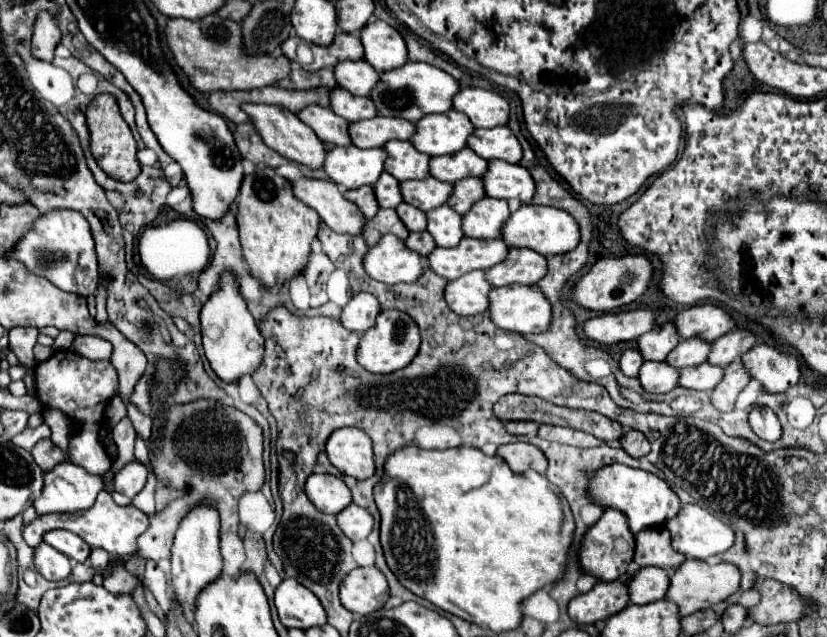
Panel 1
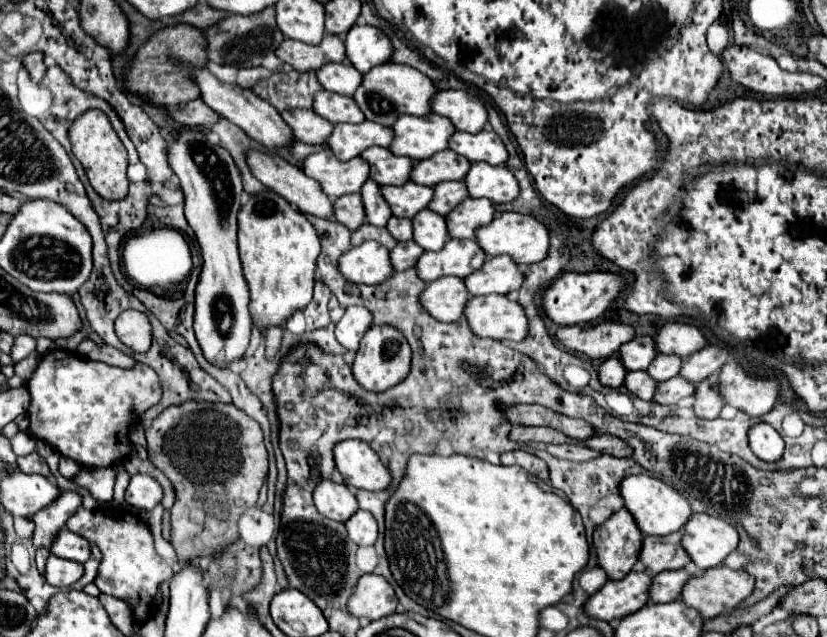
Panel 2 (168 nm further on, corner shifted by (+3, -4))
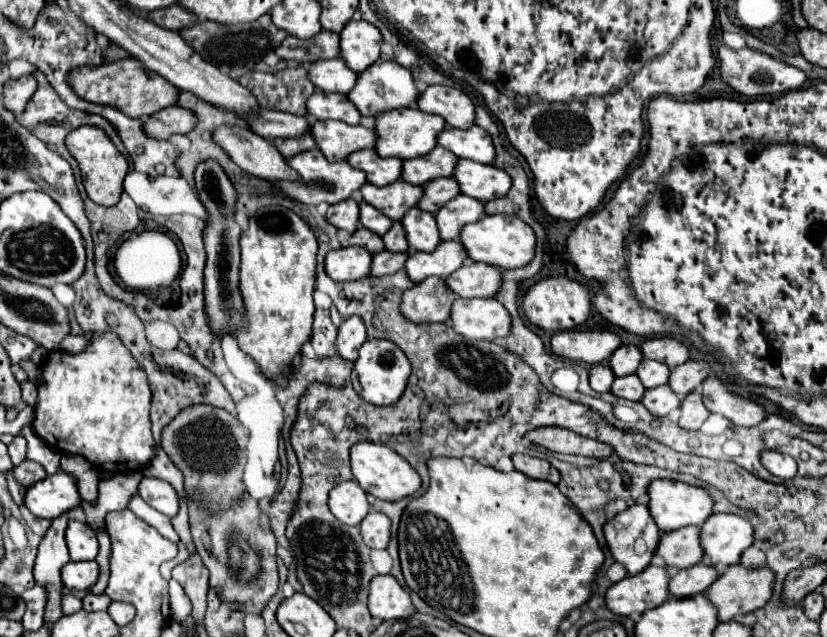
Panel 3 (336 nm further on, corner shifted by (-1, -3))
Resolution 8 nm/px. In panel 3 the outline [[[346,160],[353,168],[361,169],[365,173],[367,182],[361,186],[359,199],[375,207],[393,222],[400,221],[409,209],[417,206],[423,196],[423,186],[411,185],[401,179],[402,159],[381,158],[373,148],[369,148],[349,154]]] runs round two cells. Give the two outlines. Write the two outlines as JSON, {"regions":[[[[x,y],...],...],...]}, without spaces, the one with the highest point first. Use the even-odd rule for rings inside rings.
{"regions":[[[[373,148],[351,153],[346,160],[353,168],[361,169],[366,180],[377,187],[385,187],[401,178],[402,159],[381,158]]],[[[401,178],[385,187],[377,187],[367,181],[358,193],[359,199],[375,207],[393,222],[400,221],[409,209],[416,207],[421,196],[423,186],[411,185]]]]}

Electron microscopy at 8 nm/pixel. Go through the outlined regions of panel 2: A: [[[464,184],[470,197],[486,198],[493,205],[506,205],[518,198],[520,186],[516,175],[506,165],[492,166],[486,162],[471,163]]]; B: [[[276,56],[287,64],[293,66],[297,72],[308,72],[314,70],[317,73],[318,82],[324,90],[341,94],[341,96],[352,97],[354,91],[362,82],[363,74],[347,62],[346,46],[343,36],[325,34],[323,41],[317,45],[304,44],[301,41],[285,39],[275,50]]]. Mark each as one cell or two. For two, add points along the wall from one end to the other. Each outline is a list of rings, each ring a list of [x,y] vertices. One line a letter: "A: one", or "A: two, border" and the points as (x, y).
A: one
B: two, border (346, 62), (329, 61), (315, 70)

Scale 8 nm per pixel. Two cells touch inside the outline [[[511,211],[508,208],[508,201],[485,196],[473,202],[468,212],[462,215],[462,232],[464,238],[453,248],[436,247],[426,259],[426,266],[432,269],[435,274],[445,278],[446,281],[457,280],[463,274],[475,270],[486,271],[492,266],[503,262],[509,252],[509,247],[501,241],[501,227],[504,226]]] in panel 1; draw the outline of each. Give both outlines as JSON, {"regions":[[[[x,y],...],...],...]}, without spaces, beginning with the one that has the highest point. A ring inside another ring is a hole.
{"regions":[[[[485,196],[473,202],[468,212],[462,215],[462,232],[464,237],[497,238],[501,237],[504,226],[511,211],[508,201]]],[[[464,237],[453,248],[434,248],[425,262],[435,274],[451,281],[475,270],[492,269],[492,266],[506,259],[509,249],[501,237]]]]}

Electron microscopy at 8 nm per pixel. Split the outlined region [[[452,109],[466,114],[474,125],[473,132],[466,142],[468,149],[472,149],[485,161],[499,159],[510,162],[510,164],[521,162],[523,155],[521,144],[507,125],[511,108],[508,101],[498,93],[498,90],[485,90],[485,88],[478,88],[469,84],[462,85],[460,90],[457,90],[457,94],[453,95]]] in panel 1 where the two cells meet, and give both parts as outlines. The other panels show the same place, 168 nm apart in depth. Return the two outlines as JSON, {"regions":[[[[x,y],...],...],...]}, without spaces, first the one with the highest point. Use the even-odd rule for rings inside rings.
{"regions":[[[[462,85],[452,98],[452,109],[466,114],[474,129],[494,128],[508,124],[509,103],[498,93],[472,85]]],[[[508,125],[473,129],[466,144],[468,149],[472,149],[485,161],[499,159],[518,164],[523,155],[521,144]]]]}

